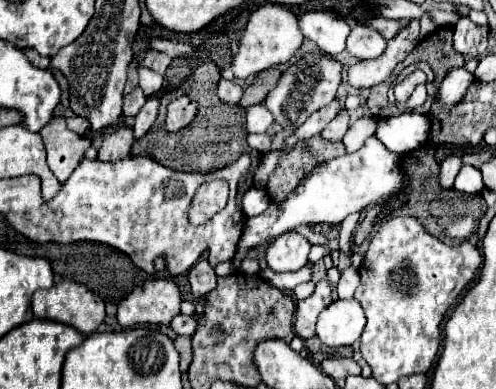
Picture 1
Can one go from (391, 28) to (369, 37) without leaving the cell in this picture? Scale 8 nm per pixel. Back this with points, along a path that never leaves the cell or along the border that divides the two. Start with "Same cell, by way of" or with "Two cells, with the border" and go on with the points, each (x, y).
Two cells, with the border (366, 24), (375, 27), (385, 37), (385, 40), (387, 41)

